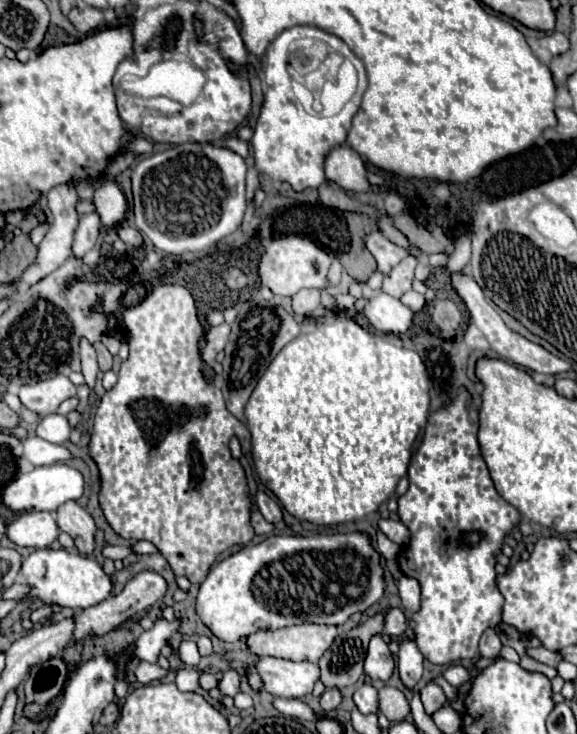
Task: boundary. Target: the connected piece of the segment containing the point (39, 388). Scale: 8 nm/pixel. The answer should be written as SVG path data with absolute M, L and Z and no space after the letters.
M66 375L38 381L36 385L22 385L18 389L20 401L34 413L46 417L58 409L58 405L76 395L74 383Z

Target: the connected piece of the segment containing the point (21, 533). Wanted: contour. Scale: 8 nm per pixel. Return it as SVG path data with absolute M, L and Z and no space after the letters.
M24 511L6 527L6 537L22 547L48 547L54 539L58 539L60 529L54 521L52 513L46 511Z

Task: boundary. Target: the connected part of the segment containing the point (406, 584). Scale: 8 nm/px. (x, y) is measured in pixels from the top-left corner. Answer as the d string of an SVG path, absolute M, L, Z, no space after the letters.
M402 577L398 581L398 591L400 591L402 607L406 609L406 613L414 613L420 609L420 585L416 579Z

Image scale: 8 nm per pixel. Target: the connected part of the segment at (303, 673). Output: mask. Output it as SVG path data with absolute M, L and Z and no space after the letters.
M258 657L254 663L262 679L262 689L278 697L302 699L312 693L314 683L320 679L316 663L294 663L278 657Z

